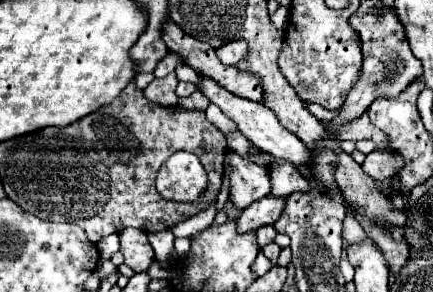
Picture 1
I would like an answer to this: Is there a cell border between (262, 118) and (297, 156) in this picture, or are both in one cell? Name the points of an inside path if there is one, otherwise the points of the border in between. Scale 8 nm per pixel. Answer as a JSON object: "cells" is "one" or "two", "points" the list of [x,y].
{"cells":"one","points":[[277,139]]}

